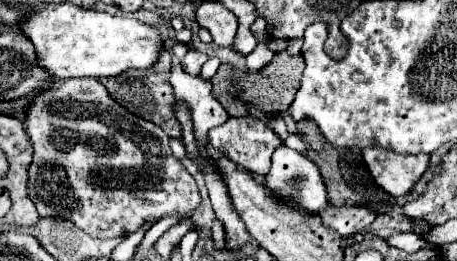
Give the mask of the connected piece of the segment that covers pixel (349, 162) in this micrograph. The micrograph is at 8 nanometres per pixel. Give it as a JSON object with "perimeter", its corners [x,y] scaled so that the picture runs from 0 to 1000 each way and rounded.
{"perimeter":[[[654,460],[650,467],[650,506],[654,506],[659,536],[672,544],[672,582],[681,598],[681,613],[689,613],[689,628],[702,651],[702,674],[716,705],[716,751],[720,751],[729,789],[751,789],[751,782],[799,789],[799,797],[812,797],[821,820],[838,820],[869,782],[856,743],[847,743],[842,728],[834,728],[821,705],[821,690],[812,682],[812,667],[807,667],[807,651],[794,621],[790,575],[781,575],[781,567],[751,567],[751,575],[729,567],[711,536],[711,521],[698,506],[698,490],[685,460]]]}

